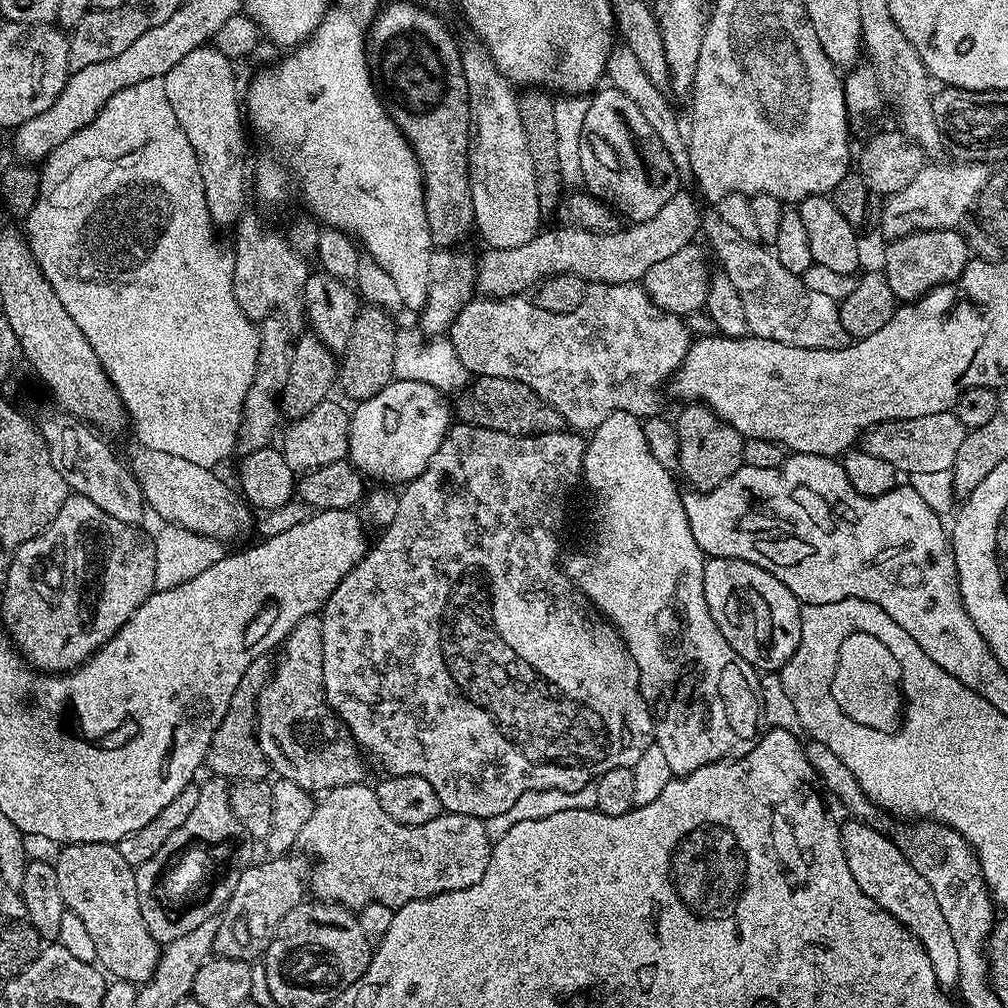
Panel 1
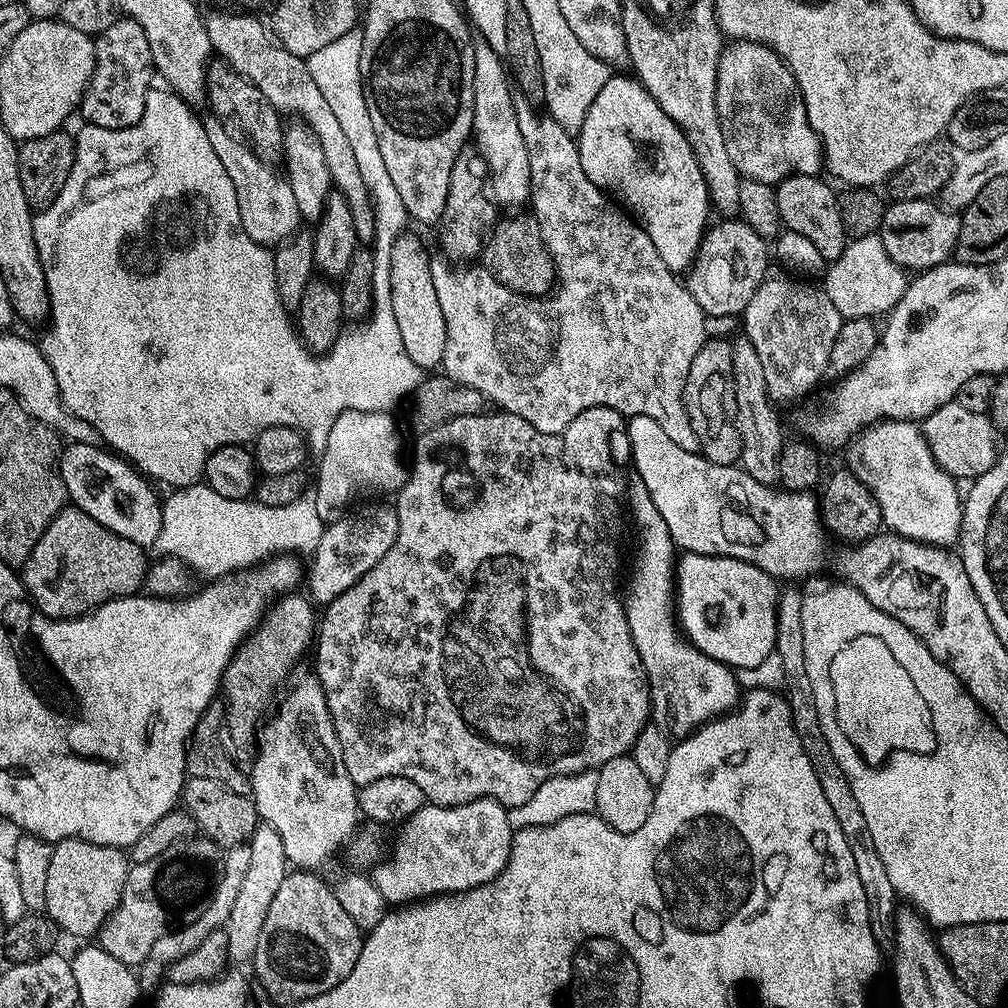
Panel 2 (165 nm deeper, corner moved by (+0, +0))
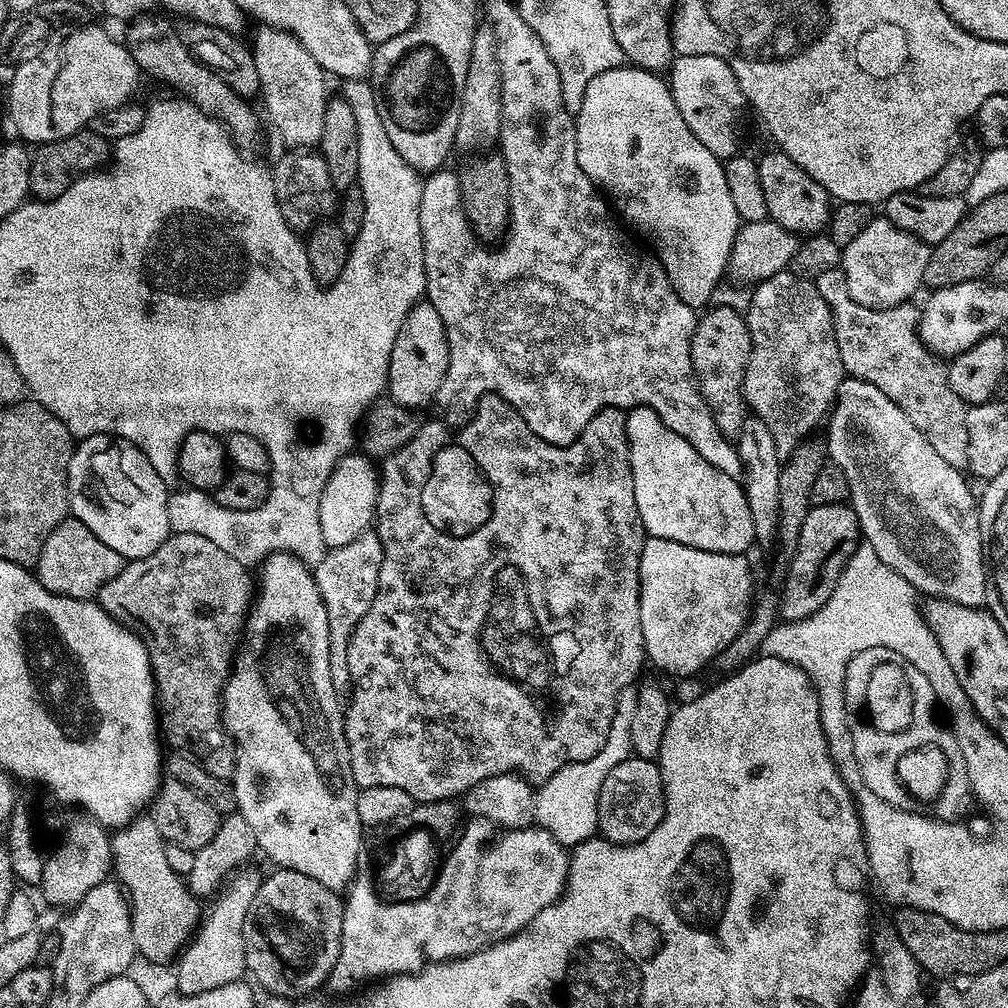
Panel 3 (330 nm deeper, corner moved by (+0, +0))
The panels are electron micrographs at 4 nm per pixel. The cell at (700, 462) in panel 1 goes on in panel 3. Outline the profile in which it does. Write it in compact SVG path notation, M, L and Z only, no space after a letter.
M712 306L697 319L690 346L692 370L700 381L700 392L714 414L714 422L718 422L718 430L729 438L740 437L742 426L746 426L750 415L748 402L744 398L744 379L751 353L748 321L741 313L733 308Z

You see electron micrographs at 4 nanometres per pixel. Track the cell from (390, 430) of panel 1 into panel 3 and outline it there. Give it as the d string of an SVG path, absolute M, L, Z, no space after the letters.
M356 455L341 456L322 490L322 502L318 506L318 526L322 526L322 538L327 549L346 546L369 531L374 524L376 499L380 489L378 468L367 455Z

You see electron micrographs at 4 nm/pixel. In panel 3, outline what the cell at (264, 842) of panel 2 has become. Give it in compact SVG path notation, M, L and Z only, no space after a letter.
M248 872L245 876L239 876L237 875L231 881L232 889L228 893L225 891L215 901L217 904L213 906L212 913L209 916L207 913L203 917L198 931L191 937L187 947L179 953L178 963L174 969L177 974L177 989L181 996L206 994L206 990L215 990L218 986L226 986L235 980L245 979L244 923L248 917L250 902L254 902L254 894L258 894L262 876L261 873L256 872Z

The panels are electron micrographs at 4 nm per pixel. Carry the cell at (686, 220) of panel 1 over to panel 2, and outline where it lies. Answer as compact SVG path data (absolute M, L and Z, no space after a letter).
M739 39L721 51L720 61L716 63L716 109L722 134L726 138L726 150L730 150L730 158L741 177L775 186L788 176L821 175L824 151L806 118L806 106L797 89L794 74L767 44Z

